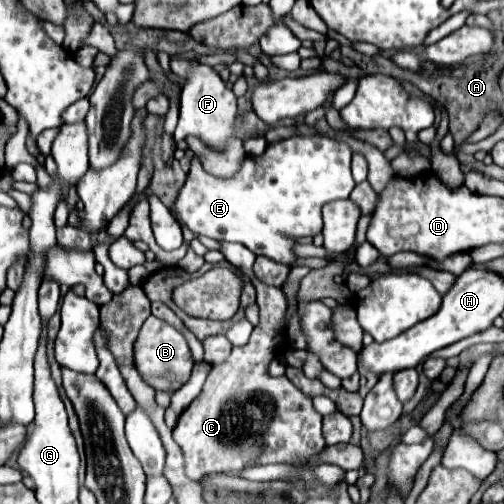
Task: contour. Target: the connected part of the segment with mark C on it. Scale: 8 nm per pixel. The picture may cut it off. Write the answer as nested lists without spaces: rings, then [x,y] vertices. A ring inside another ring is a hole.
[[[221,242],[221,252],[255,284],[261,320],[245,346],[235,346],[225,362],[213,364],[201,394],[179,416],[179,422],[173,428],[173,438],[181,446],[185,456],[185,476],[191,480],[201,480],[211,472],[239,472],[245,466],[253,466],[259,462],[265,464],[263,454],[269,454],[269,464],[295,464],[307,460],[309,456],[321,452],[327,446],[321,430],[321,414],[313,408],[311,398],[303,394],[293,382],[289,382],[287,376],[269,374],[269,364],[273,358],[277,358],[279,346],[283,348],[287,338],[285,292],[281,288],[261,282],[255,276],[253,264],[257,256],[243,244]]]

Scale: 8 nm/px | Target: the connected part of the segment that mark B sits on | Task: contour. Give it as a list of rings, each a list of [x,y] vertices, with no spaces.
[[[149,316],[145,324],[141,326],[141,332],[135,342],[135,366],[141,374],[141,378],[153,386],[155,390],[165,390],[165,392],[175,392],[179,390],[191,374],[193,360],[191,360],[191,350],[179,330],[171,326],[169,322],[163,322],[157,316]]]

